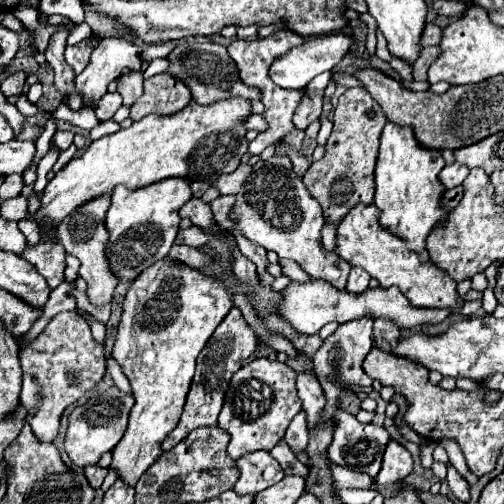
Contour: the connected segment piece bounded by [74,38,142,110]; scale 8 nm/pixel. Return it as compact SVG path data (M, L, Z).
M104 38L92 52L90 64L74 80L76 92L82 96L82 108L94 110L96 102L106 94L108 84L120 76L122 68L142 68L140 48L126 38Z

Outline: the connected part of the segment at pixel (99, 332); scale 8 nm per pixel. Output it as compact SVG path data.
M84 316L84 318L88 318L88 322L90 322L90 328L92 328L92 334L94 334L94 340L98 342L98 344L102 344L102 346L106 346L106 326L102 324L102 322L96 322L92 316Z

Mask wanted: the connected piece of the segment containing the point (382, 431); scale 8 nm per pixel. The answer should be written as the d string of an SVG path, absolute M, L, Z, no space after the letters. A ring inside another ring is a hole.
M340 408L340 412L336 412L336 432L334 432L328 456L338 466L346 466L356 472L366 472L370 476L376 476L380 470L380 464L382 464L384 446L388 440L390 440L390 436L386 432L386 428L374 426L374 424L362 424L352 414L348 414L346 410Z

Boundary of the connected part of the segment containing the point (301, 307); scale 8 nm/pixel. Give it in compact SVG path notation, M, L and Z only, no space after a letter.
M310 280L306 284L292 282L280 296L282 296L280 312L300 334L318 334L318 330L332 320L342 324L342 322L350 322L350 320L356 320L362 316L370 316L372 320L384 318L384 320L396 324L400 330L412 330L422 324L440 324L450 314L444 310L412 306L410 300L398 292L398 288L380 288L378 286L378 288L368 288L360 296L356 296L346 290L334 288L326 280Z

